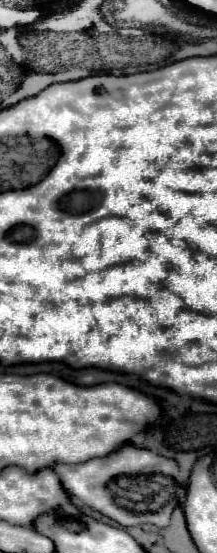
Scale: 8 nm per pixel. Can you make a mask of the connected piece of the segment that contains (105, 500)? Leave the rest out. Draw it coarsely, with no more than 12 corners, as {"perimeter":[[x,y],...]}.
{"perimeter":[[125,445],[79,465],[55,465],[63,487],[121,525],[149,523],[115,503],[121,475],[171,475],[173,459]]}

